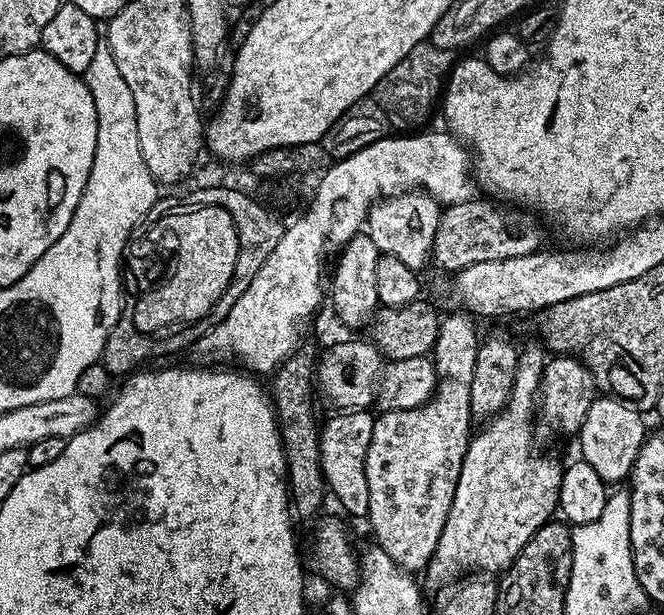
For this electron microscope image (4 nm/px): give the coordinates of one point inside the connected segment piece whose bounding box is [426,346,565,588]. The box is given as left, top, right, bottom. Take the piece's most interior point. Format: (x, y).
(507, 489)

